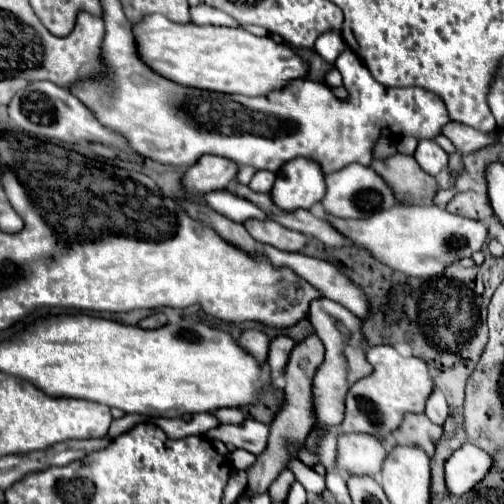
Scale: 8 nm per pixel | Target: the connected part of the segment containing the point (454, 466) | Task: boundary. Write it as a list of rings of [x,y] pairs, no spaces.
[[[472,444],[458,448],[444,464],[446,490],[454,496],[462,496],[474,484],[478,484],[492,466],[492,458]]]

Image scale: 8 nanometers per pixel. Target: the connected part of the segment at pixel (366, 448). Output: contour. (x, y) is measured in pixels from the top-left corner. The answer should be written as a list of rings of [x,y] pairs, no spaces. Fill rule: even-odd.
[[[340,434],[338,436],[338,470],[342,474],[376,476],[386,458],[386,450],[378,436]]]

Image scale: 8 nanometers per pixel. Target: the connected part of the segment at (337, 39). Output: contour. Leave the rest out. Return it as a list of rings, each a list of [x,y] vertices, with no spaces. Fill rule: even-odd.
[[[326,32],[316,40],[316,48],[314,48],[324,62],[334,64],[334,60],[346,50],[346,42],[342,40],[340,32]]]

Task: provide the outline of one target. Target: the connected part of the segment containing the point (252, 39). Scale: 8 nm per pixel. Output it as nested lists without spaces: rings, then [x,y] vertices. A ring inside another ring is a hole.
[[[162,14],[144,16],[138,24],[130,22],[138,56],[148,68],[160,72],[176,84],[222,94],[268,94],[294,78],[306,76],[306,62],[286,44],[276,44],[270,36],[258,38],[244,28],[178,24]]]

